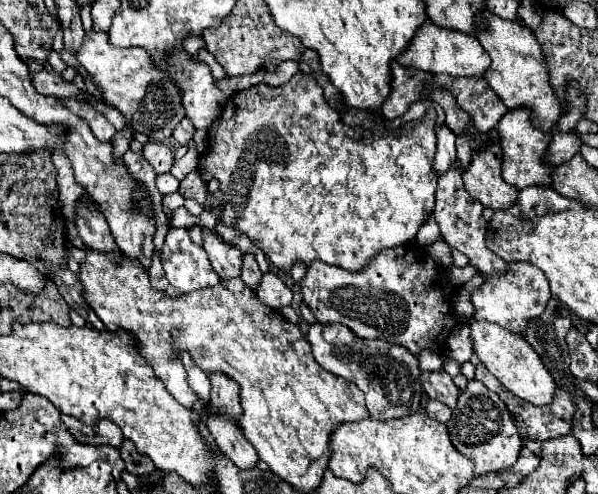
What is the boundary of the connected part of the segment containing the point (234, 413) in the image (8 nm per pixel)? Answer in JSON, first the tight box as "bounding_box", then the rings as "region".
{"bounding_box":[206,373,258,469],"region":[[[210,373],[208,375],[210,381],[212,381],[212,401],[210,401],[210,409],[208,409],[208,419],[206,419],[206,425],[208,425],[208,431],[210,435],[214,437],[216,445],[226,453],[230,455],[230,459],[240,467],[240,469],[252,469],[256,467],[256,461],[258,461],[258,455],[256,455],[256,449],[252,447],[252,443],[244,437],[244,431],[240,429],[240,425],[236,423],[238,415],[242,413],[242,407],[240,407],[240,387],[236,381],[232,381],[230,377],[226,377],[226,373]]]}

